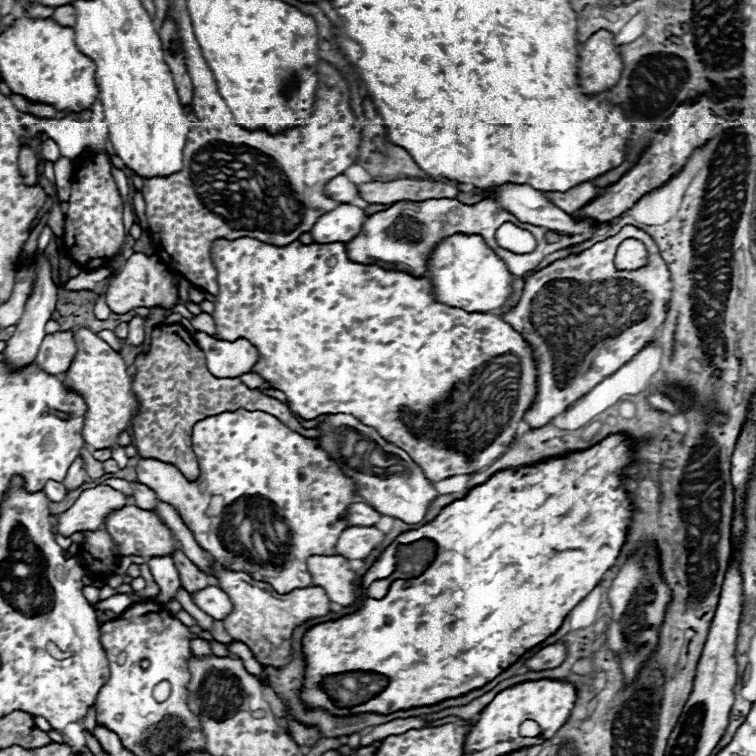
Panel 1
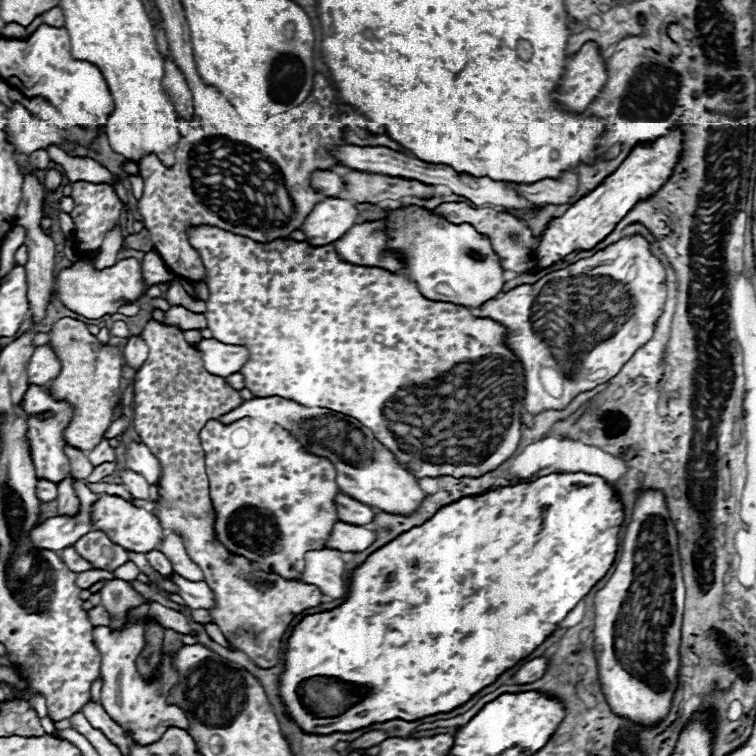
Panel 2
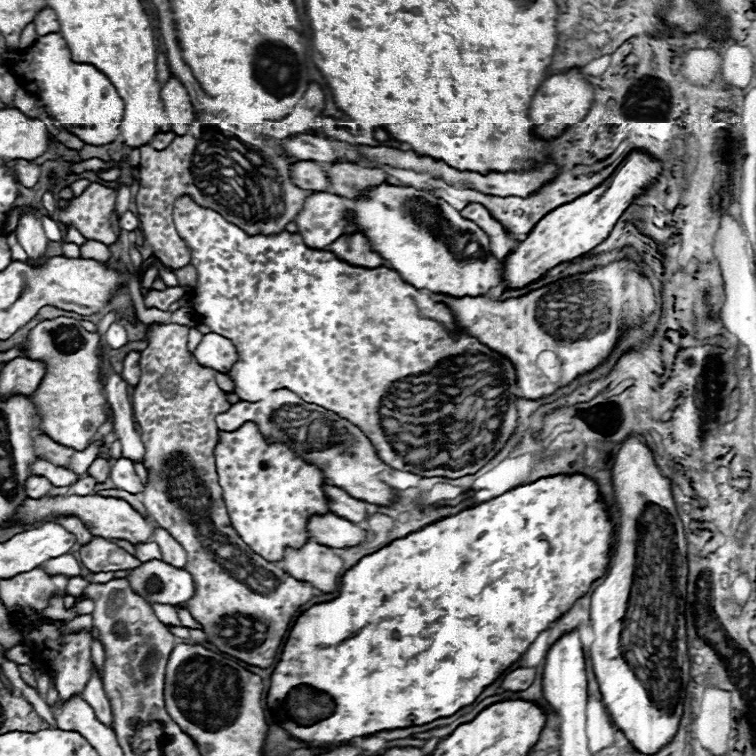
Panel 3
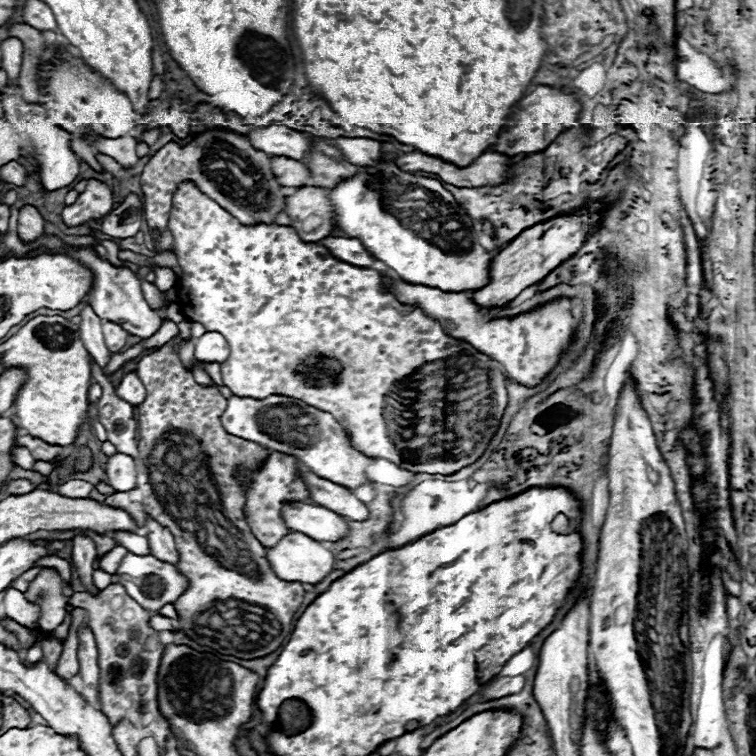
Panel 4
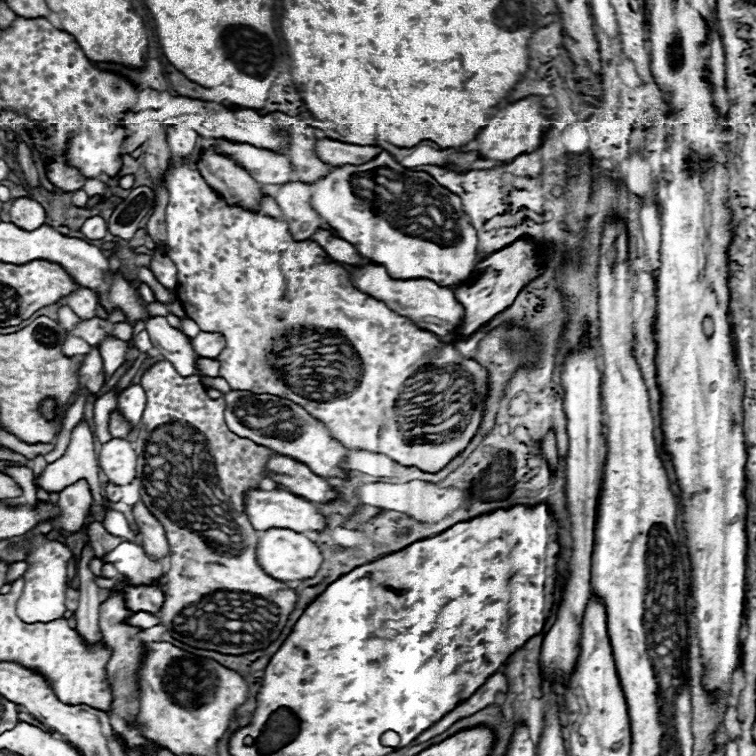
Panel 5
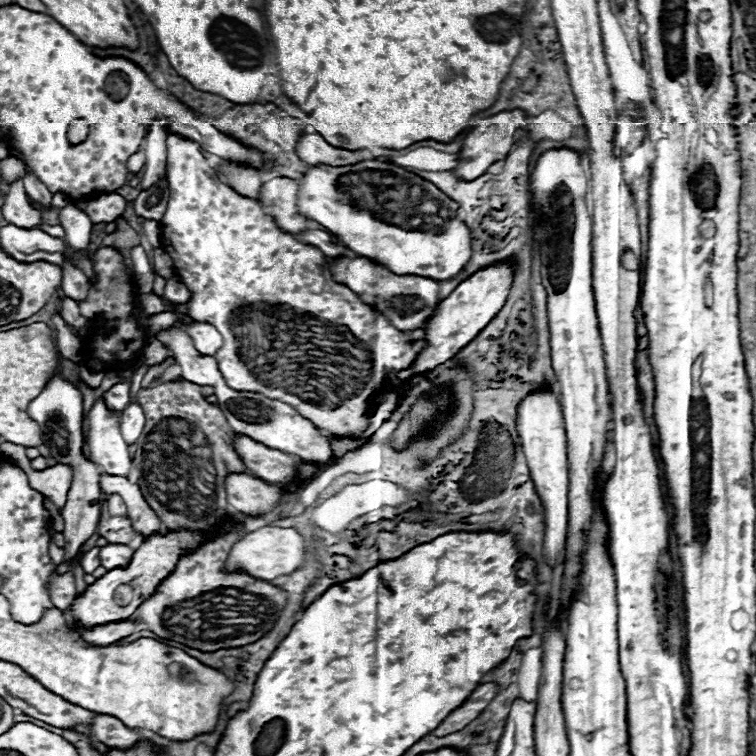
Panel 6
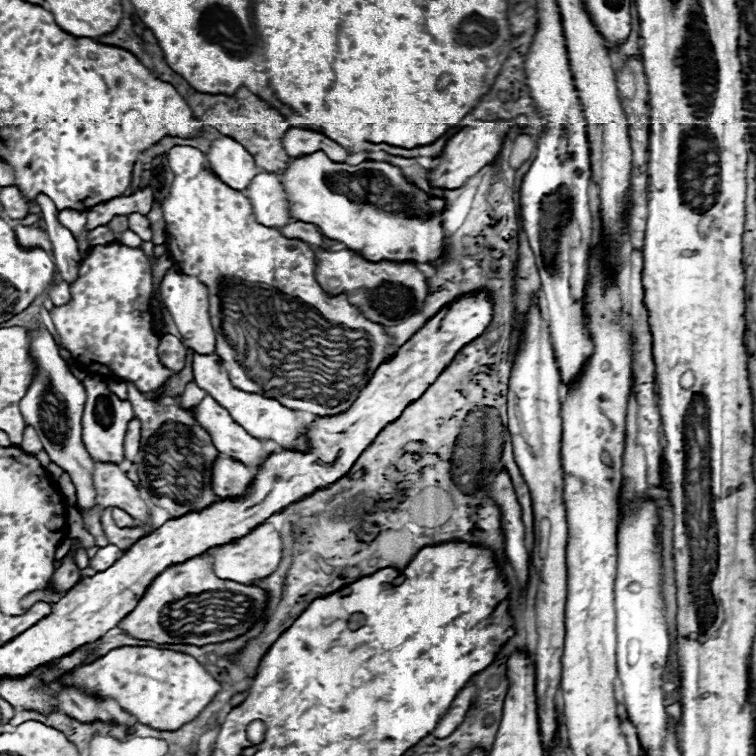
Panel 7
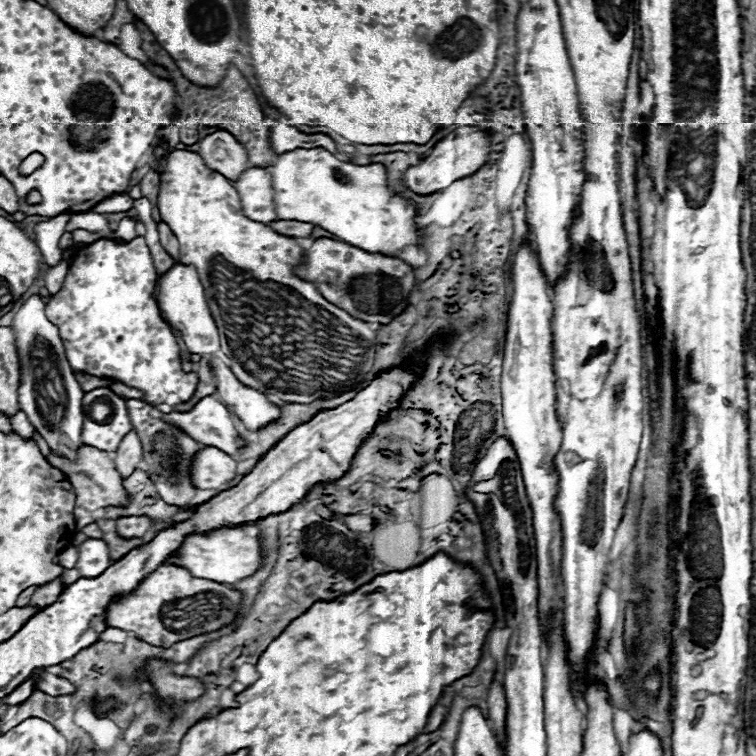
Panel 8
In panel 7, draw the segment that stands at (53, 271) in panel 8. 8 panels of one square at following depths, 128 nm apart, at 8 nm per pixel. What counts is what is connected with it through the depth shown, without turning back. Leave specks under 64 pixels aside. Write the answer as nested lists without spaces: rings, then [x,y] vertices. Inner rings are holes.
[[[60,282],[60,284],[52,284],[48,288],[48,296],[52,300],[54,306],[64,306],[70,302],[70,288],[66,282]]]

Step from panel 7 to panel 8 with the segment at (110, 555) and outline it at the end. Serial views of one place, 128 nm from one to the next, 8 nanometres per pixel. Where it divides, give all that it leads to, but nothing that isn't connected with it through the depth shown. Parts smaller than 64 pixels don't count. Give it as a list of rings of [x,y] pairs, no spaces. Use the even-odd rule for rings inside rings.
[[[88,538],[80,548],[80,558],[76,562],[76,568],[82,572],[82,578],[94,578],[98,574],[102,574],[110,564],[110,552],[104,540],[96,540],[96,538]]]

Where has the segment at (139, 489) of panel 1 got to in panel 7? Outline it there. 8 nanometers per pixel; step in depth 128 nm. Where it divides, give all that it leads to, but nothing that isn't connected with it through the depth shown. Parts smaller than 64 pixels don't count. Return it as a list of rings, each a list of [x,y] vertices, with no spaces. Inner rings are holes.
[[[84,378],[82,384],[88,394],[84,416],[82,416],[82,442],[86,450],[90,452],[92,460],[122,464],[124,462],[124,434],[126,434],[130,418],[134,418],[132,404],[128,400],[118,400],[118,396],[108,390],[108,384],[104,380]]]

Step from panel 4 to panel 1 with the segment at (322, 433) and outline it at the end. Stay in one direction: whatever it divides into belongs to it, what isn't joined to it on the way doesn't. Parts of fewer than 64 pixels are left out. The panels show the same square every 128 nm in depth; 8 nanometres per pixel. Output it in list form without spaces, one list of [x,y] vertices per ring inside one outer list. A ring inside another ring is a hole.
[[[334,414],[324,420],[326,434],[320,438],[326,452],[342,466],[344,474],[358,482],[360,500],[384,516],[398,518],[406,524],[418,524],[438,492],[424,476],[422,468],[398,446],[388,444],[374,428],[362,424],[350,414]]]

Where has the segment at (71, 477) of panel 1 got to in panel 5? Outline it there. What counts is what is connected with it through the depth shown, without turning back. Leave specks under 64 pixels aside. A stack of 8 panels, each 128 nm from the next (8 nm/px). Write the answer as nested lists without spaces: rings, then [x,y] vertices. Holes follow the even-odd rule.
[[[84,544],[80,560],[78,560],[80,602],[78,602],[78,610],[76,610],[76,632],[88,646],[94,646],[100,640],[98,610],[100,610],[100,602],[104,600],[102,588],[96,586],[96,582],[94,582],[96,576],[90,570],[92,558],[94,558],[92,546]]]

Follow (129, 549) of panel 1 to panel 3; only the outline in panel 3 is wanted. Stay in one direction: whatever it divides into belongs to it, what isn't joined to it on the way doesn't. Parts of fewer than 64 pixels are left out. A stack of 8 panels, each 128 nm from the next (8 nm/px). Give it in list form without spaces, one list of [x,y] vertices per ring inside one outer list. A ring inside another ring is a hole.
[[[68,496],[68,498],[28,498],[22,512],[16,516],[16,522],[38,522],[38,520],[52,520],[54,514],[74,514],[90,526],[90,532],[94,536],[102,536],[108,540],[126,540],[130,544],[144,544],[150,542],[156,524],[142,514],[138,514],[126,500],[120,498],[104,498],[104,496]]]

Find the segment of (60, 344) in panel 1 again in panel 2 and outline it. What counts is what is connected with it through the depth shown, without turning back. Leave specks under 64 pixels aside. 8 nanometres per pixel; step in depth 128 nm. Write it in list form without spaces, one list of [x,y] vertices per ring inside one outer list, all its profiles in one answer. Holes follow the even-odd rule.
[[[50,344],[38,346],[28,362],[28,382],[46,384],[60,374],[60,360]]]

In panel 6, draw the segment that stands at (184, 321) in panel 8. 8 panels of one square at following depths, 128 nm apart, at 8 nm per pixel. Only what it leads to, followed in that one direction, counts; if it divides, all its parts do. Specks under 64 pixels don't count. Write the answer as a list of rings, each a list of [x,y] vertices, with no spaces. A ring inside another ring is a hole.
[[[170,278],[166,282],[166,288],[164,288],[164,300],[166,302],[174,302],[174,304],[186,304],[190,298],[190,292],[188,288],[178,280],[178,278]],[[194,322],[194,326],[186,326],[184,330],[190,334],[196,350],[204,356],[214,356],[224,344],[218,330],[214,330],[214,326],[210,326],[210,324]]]

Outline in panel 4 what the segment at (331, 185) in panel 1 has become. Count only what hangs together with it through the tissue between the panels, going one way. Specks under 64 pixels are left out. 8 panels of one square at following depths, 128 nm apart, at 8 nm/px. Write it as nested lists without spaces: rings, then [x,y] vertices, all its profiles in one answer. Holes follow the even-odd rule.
[[[274,156],[272,158],[272,170],[274,170],[278,182],[282,182],[282,186],[302,188],[310,180],[308,166],[302,164],[300,160],[292,160],[286,156]]]

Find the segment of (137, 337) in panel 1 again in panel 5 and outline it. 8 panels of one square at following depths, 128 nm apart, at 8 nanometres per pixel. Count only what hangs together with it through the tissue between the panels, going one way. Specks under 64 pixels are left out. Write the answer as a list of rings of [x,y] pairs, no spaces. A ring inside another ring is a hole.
[[[132,384],[132,386],[124,388],[124,390],[118,394],[118,408],[124,412],[124,416],[126,416],[134,426],[140,424],[144,406],[146,406],[146,394],[144,394],[144,390],[142,390],[140,384]]]

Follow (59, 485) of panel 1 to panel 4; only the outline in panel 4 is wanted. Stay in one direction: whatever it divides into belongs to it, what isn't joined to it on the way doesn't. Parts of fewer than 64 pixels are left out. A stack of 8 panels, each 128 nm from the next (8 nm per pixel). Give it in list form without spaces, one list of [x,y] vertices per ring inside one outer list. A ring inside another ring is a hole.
[[[10,480],[8,486],[6,486],[6,490],[10,494],[28,494],[28,492],[32,492],[36,488],[40,488],[40,484],[32,484],[30,480]]]

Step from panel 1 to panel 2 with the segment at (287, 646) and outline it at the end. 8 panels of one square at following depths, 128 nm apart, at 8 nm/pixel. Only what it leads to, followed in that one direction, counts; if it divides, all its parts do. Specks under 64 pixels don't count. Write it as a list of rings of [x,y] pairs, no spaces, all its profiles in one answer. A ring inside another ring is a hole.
[[[148,322],[142,330],[142,338],[150,352],[136,372],[132,424],[140,442],[146,444],[164,466],[164,478],[158,486],[160,502],[152,502],[152,512],[160,518],[164,528],[182,536],[190,558],[202,568],[204,582],[214,590],[218,600],[218,606],[210,610],[210,614],[226,640],[260,668],[272,668],[280,662],[280,642],[294,616],[320,606],[324,594],[312,584],[290,582],[276,574],[262,572],[252,562],[246,562],[246,558],[232,556],[216,542],[212,528],[214,510],[198,432],[210,418],[220,418],[244,404],[244,398],[224,378],[204,370],[202,354],[184,340],[180,328]]]

